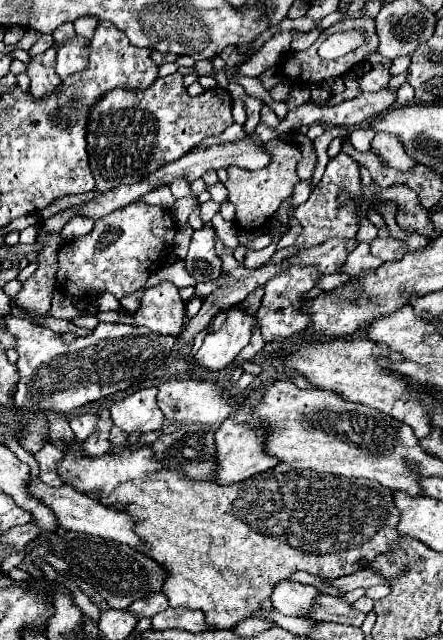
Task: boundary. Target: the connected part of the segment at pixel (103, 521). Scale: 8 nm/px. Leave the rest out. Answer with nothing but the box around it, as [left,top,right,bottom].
[28,477,138,547]

